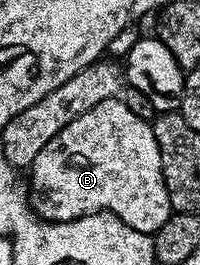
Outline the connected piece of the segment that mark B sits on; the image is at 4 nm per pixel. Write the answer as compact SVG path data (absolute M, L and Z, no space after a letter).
M120 97L103 100L103 104L95 104L91 112L75 116L71 124L67 124L56 136L47 140L47 148L43 148L39 156L35 156L31 173L32 189L41 193L41 198L34 197L31 205L47 222L70 222L84 214L108 212L119 216L119 220L123 220L131 228L154 235L159 228L163 228L163 224L167 224L170 214L174 213L167 184L163 180L159 144L155 144L152 125L146 119L135 116L135 112L131 112L131 108L127 108Z

